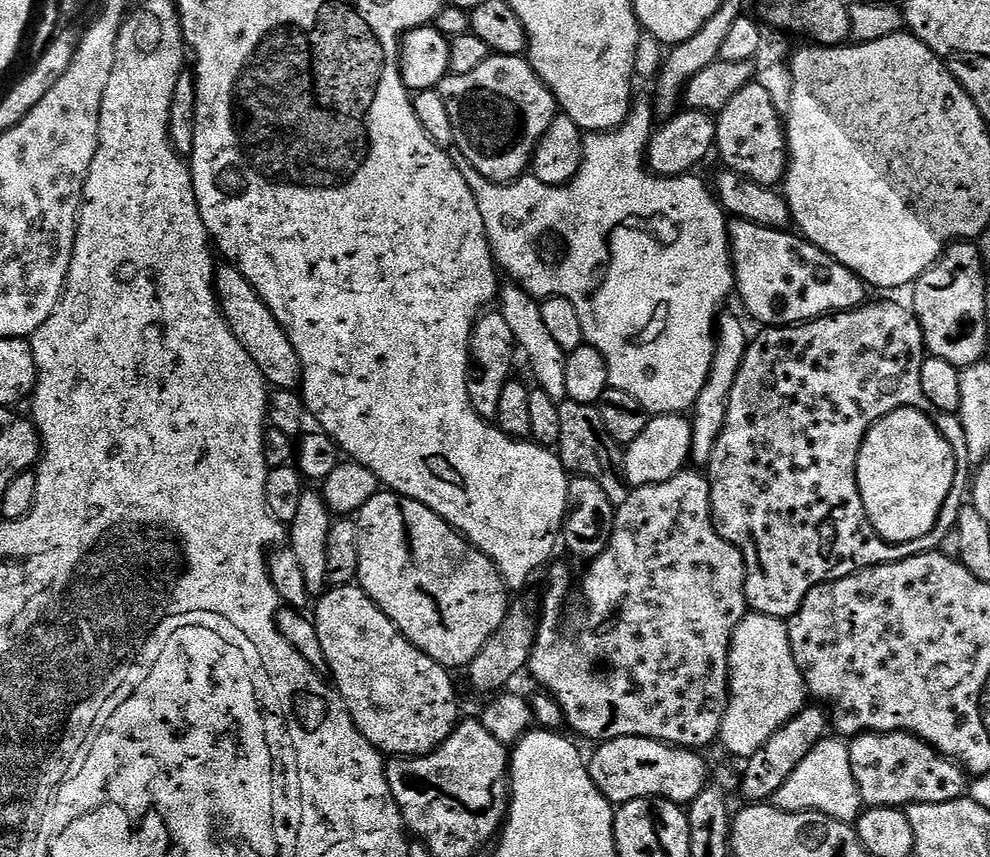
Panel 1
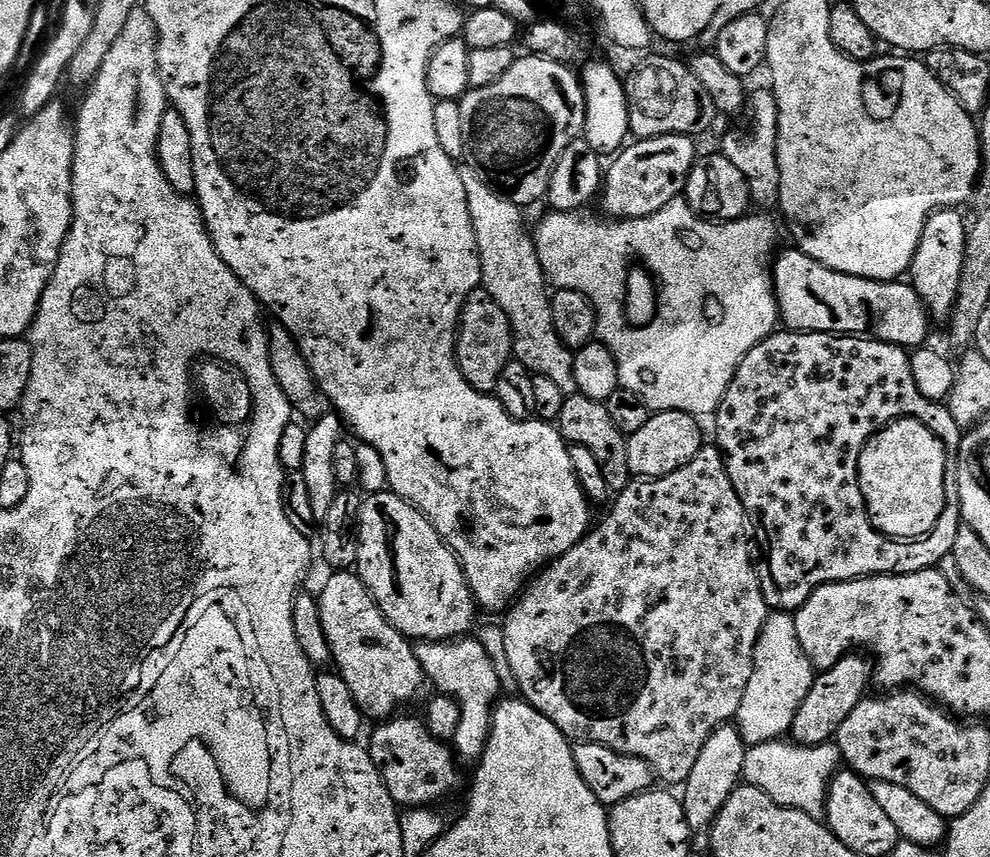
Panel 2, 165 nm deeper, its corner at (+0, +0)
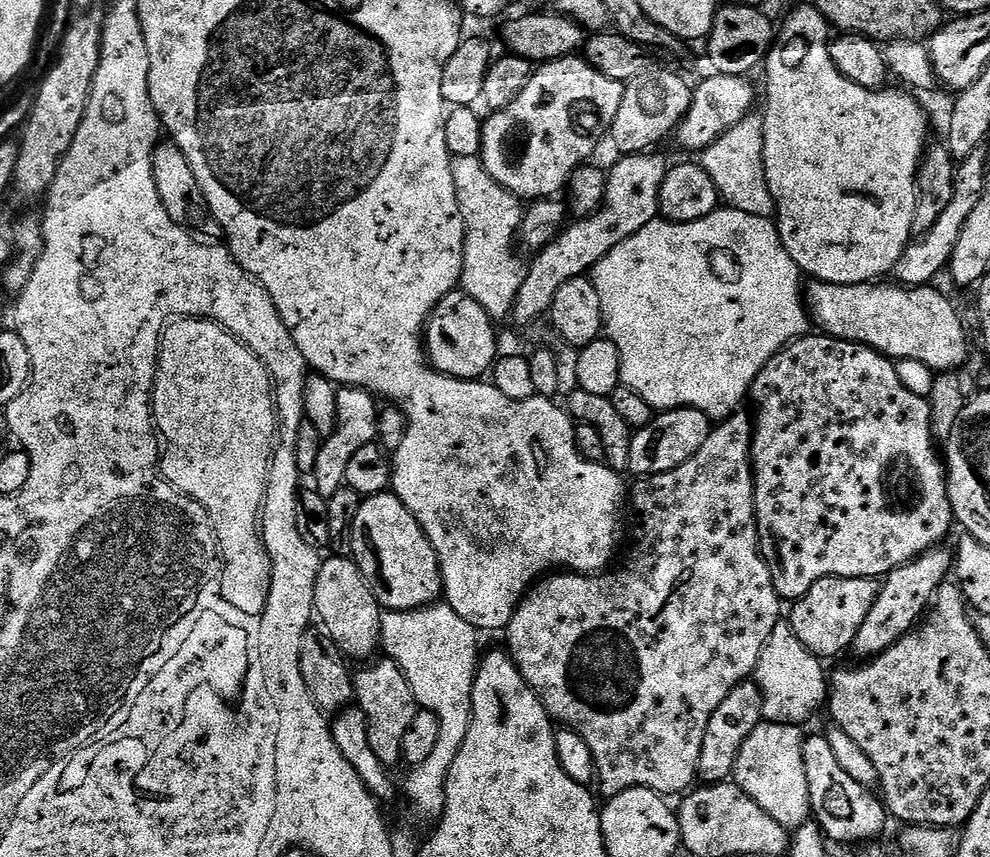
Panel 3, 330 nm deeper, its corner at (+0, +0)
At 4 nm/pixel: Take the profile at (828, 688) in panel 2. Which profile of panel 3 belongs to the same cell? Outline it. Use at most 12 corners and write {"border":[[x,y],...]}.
{"border":[[937,546],[883,577],[852,643],[880,656],[921,623],[954,556]]}

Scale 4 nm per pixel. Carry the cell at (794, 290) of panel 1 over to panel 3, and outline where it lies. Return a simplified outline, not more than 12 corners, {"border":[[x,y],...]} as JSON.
{"border":[[809,283],[821,333],[960,370],[961,313],[932,286]]}

